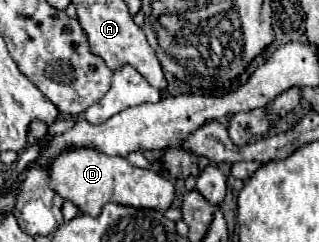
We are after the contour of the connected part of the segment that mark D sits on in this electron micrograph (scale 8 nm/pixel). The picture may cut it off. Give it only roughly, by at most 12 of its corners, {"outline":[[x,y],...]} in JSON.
{"outline":[[66,149],[50,189],[100,215],[104,203],[166,211],[174,183],[126,157]]}

